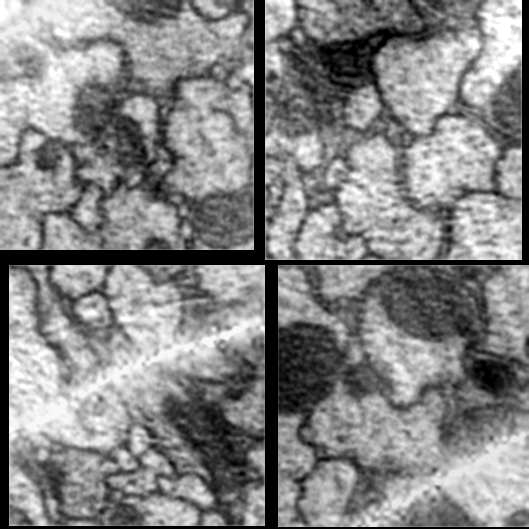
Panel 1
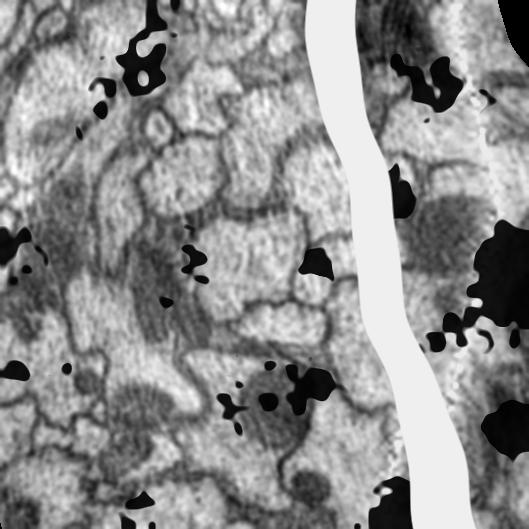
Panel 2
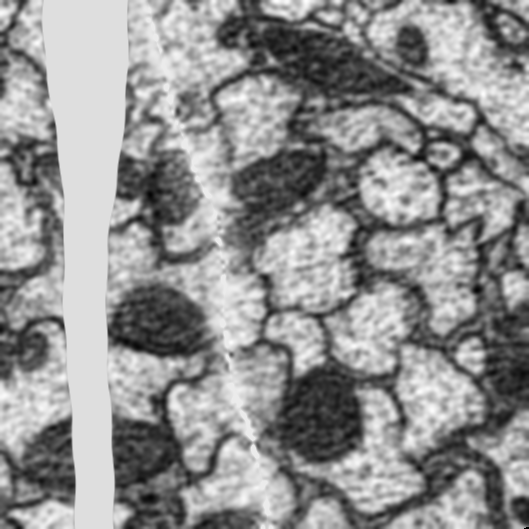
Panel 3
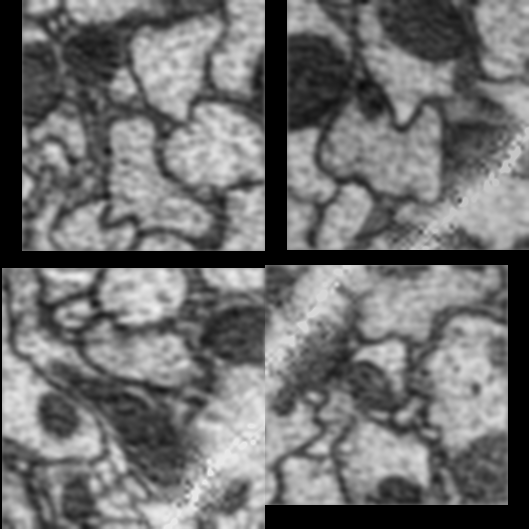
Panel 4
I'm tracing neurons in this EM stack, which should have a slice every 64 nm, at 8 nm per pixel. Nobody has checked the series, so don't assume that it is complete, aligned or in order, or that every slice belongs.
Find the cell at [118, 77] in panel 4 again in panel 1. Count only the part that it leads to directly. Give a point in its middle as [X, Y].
[364, 104]

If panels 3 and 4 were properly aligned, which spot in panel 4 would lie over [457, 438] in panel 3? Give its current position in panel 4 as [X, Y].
[172, 21]

